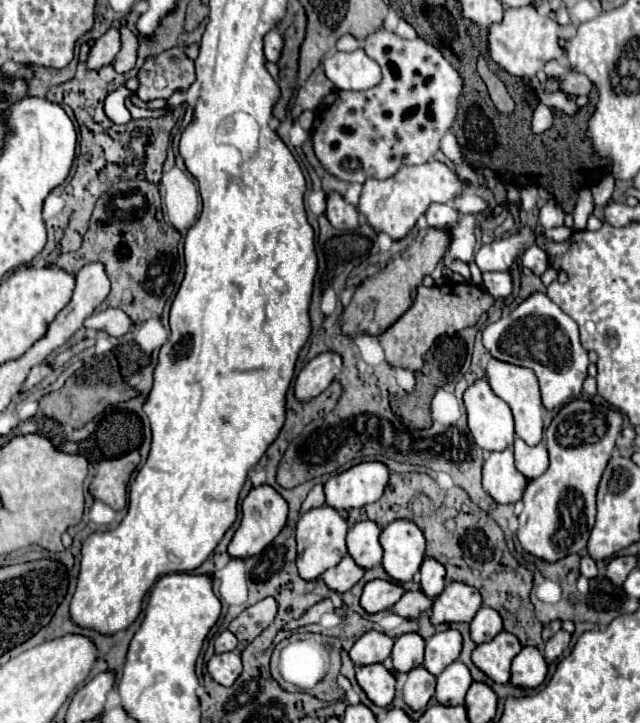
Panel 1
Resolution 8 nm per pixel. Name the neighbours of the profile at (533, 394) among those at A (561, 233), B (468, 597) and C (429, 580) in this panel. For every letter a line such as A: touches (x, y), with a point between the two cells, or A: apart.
A: apart
B: apart
C: apart

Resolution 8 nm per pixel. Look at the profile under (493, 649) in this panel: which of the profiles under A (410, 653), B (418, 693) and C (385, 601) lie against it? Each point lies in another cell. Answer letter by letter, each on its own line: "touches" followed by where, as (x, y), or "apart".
A: apart
B: apart
C: apart

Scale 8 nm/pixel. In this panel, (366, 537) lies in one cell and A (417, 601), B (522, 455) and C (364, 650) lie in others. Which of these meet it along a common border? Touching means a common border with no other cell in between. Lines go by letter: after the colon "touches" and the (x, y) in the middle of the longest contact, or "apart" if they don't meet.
A: apart
B: apart
C: apart

